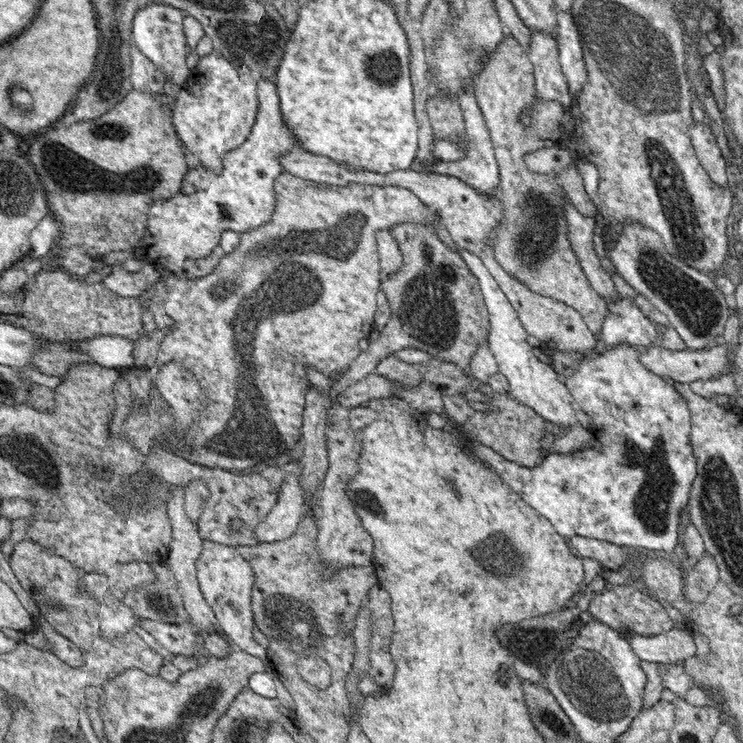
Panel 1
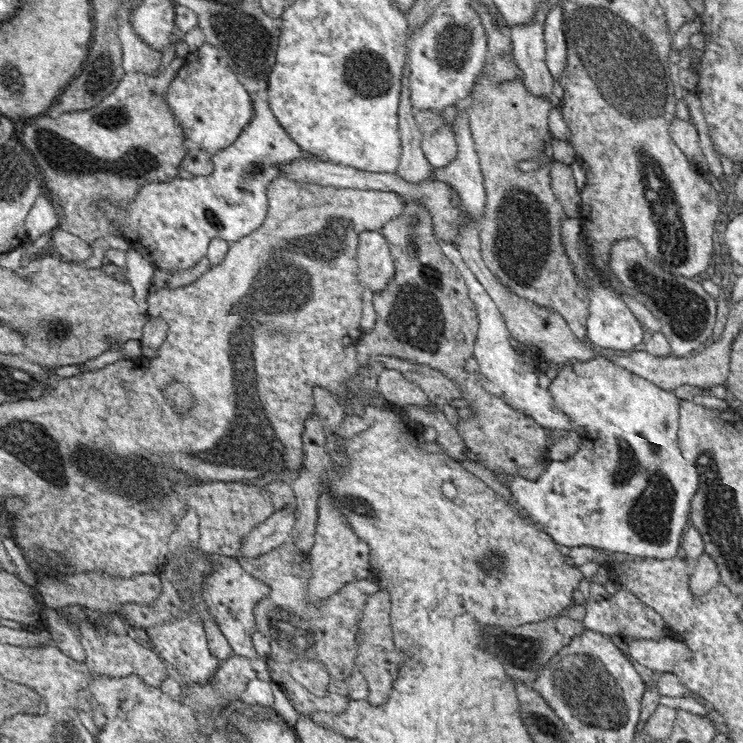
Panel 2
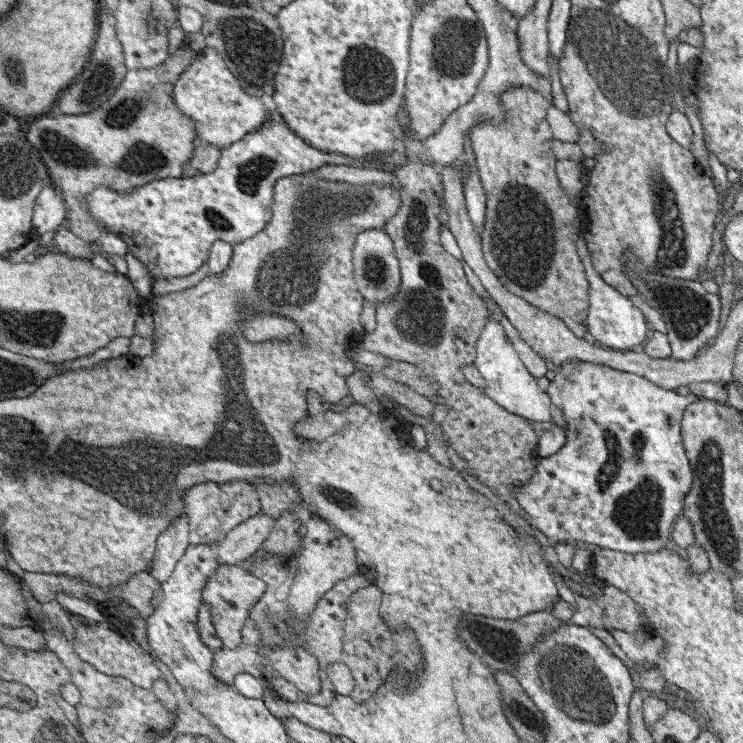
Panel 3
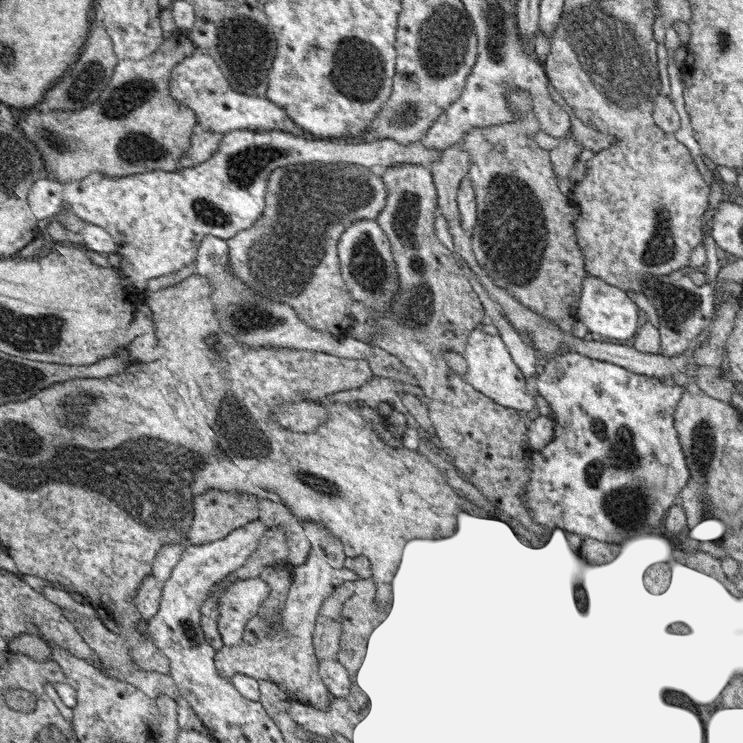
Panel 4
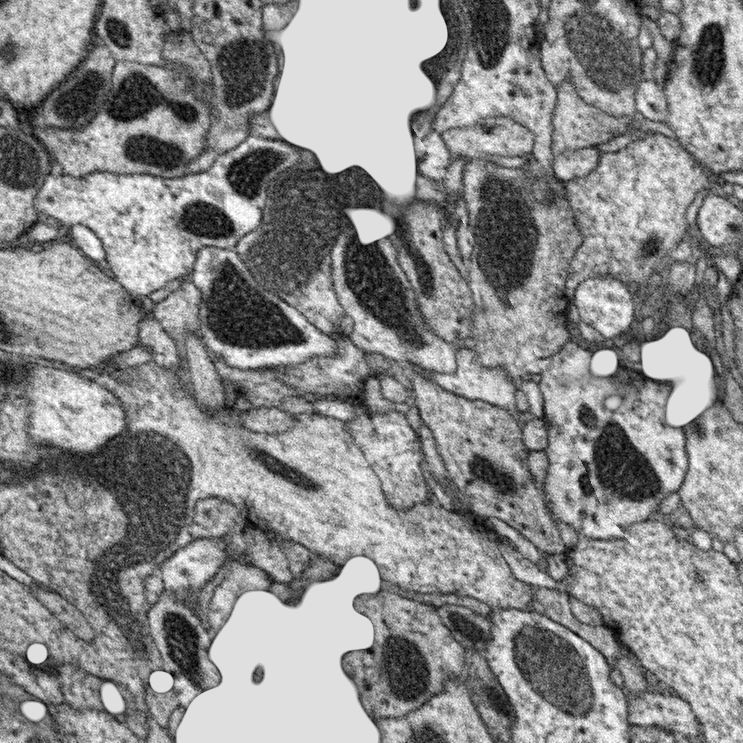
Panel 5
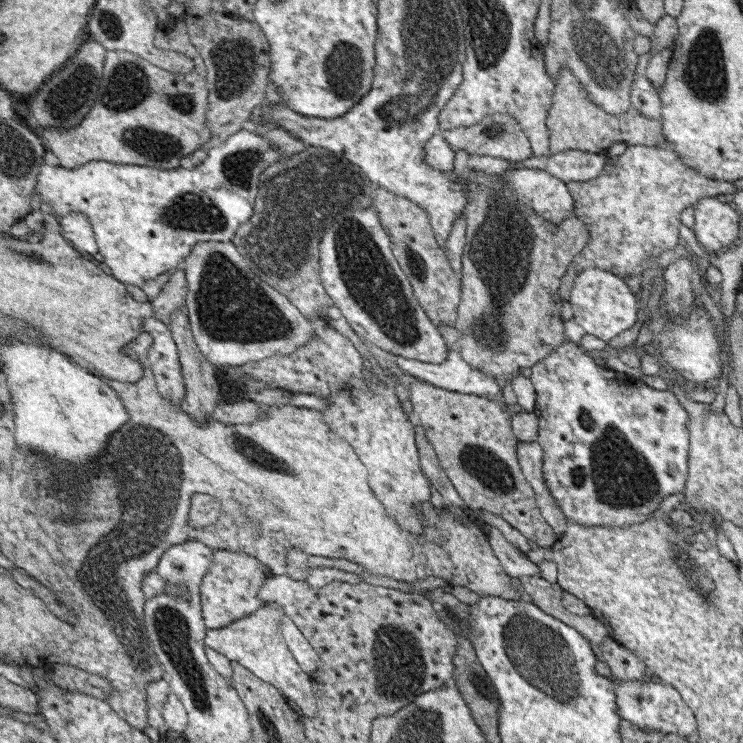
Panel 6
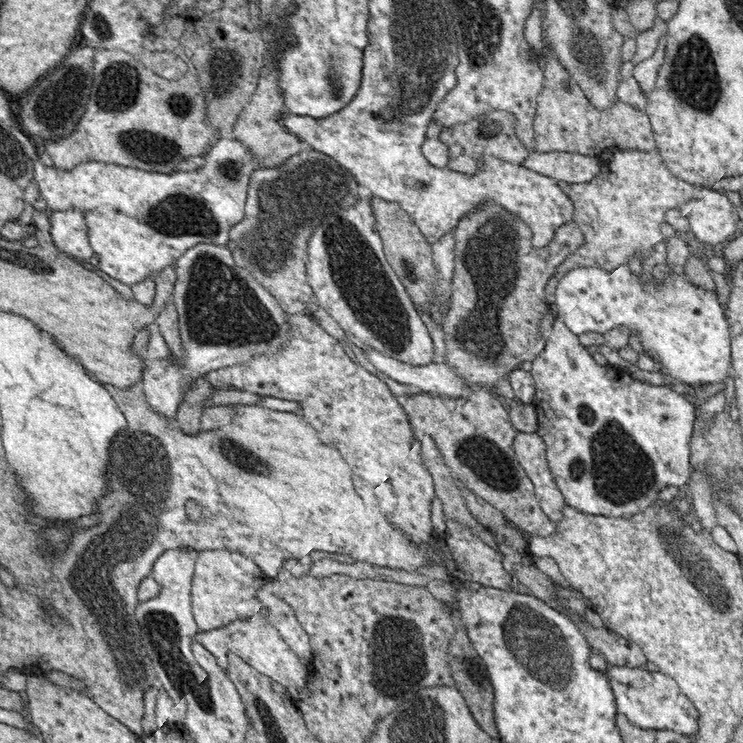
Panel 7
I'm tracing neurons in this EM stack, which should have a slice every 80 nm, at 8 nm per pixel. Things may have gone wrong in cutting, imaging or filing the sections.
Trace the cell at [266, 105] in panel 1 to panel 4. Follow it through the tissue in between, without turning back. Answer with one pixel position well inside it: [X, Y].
[158, 218]

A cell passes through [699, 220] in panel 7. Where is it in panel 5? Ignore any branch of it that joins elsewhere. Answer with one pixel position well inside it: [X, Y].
[720, 223]

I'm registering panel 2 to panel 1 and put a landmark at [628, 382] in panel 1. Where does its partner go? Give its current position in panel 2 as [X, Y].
[620, 388]

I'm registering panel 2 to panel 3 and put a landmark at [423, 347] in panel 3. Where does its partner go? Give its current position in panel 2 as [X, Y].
[417, 345]

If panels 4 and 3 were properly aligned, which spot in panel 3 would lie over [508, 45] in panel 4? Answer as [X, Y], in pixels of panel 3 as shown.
[513, 50]

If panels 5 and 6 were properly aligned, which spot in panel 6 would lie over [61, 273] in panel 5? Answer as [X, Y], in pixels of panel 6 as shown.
[57, 267]

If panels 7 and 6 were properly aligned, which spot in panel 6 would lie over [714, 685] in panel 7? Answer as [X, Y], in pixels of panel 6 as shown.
[709, 690]

